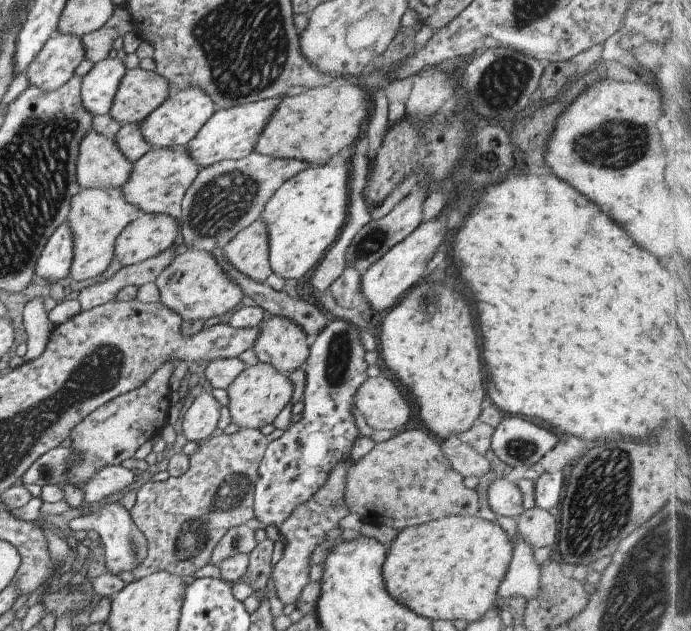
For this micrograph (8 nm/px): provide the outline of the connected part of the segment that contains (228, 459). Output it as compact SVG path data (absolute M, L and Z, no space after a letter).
M241 429L235 434L216 434L200 442L189 457L190 468L166 482L148 482L136 492L136 504L130 510L132 521L147 541L147 556L131 573L135 580L159 571L176 572L180 577L192 576L210 563L214 548L228 530L239 525L252 524L255 513L255 489L258 470L268 447L267 436L260 429Z

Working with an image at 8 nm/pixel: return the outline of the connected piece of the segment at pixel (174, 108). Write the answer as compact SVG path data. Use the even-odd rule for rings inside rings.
M191 87L172 93L171 96L158 106L141 124L144 139L153 148L169 147L172 149L187 146L215 114L214 101L201 87Z

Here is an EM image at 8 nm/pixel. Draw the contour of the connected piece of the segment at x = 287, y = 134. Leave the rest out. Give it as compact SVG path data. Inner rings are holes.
M364 85L316 86L281 98L255 150L280 159L297 159L310 165L326 165L335 154L354 144L367 129L373 110L371 93Z

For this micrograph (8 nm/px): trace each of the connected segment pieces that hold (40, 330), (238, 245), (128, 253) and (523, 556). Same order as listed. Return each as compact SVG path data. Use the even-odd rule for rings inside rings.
M35 296L25 305L22 312L24 328L28 333L26 342L28 351L24 356L25 362L37 360L44 353L54 328L48 317L49 313L44 308L44 299L43 296Z
M258 218L222 250L229 268L237 269L258 283L273 272L269 262L269 230Z
M143 213L117 237L115 258L128 267L168 251L180 236L179 222L172 216Z
M516 534L513 562L498 590L497 598L524 597L526 601L540 596L541 566L534 560L535 549L521 535Z

